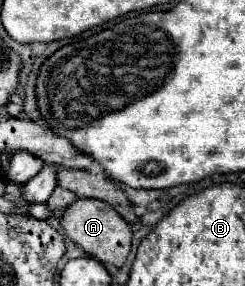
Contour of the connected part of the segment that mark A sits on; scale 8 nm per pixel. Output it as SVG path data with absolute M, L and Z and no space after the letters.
M78 199L74 201L64 217L62 217L62 227L66 235L82 247L88 255L96 257L98 261L114 267L122 267L124 261L128 259L128 253L132 249L132 229L130 225L114 211L112 205L100 201L100 199Z

